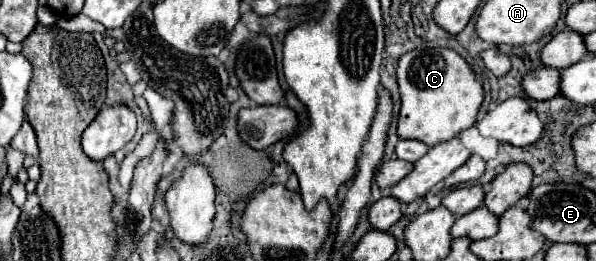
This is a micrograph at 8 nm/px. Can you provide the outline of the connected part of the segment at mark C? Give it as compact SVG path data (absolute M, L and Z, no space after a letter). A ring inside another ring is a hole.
M426 47L406 53L398 63L400 87L400 139L418 139L428 147L456 137L460 131L474 127L478 111L484 103L484 87L476 79L470 65L452 49Z

